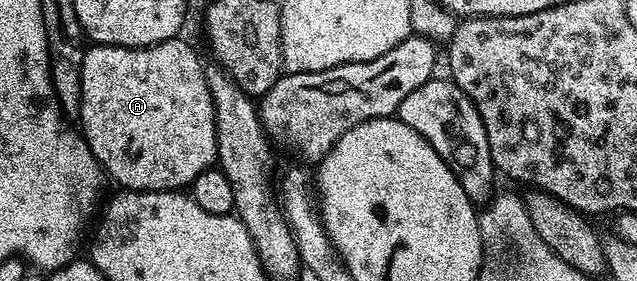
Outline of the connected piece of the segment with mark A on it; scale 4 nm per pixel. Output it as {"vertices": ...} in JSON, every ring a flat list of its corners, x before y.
{"vertices":[[176,36,170,38,168,42,162,42,156,46,100,46,98,44,92,45,90,49,84,53,83,63,81,64,81,108,77,115,78,121,83,121,81,125,81,133,87,142,87,147,93,152,93,156,99,161,100,166,103,167,106,177,111,178,115,182,120,182,118,185,125,190,179,190,180,188,190,187,191,181,197,176,201,176,201,172,212,169,213,163,216,161,215,153,217,152,217,136,215,135,215,109,213,108,213,100,209,92,209,84,205,80,205,62,199,59,199,54,187,42,182,42,182,37]]}

